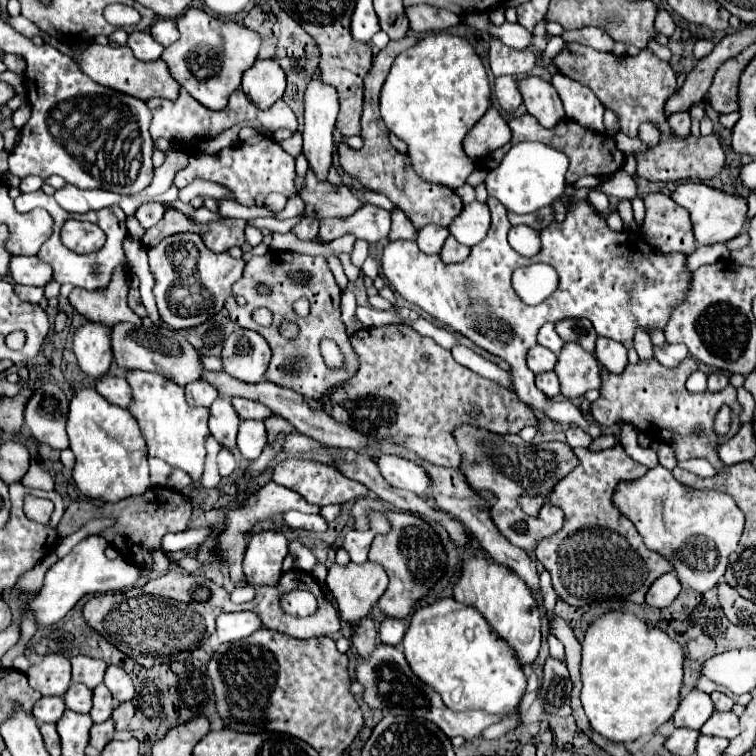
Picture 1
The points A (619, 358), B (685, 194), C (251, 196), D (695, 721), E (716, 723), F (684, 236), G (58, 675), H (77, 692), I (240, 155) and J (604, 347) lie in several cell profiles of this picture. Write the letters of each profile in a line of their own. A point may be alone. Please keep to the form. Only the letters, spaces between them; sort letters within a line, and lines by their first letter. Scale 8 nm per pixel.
A J
B
C I
D
E
F
G
H

